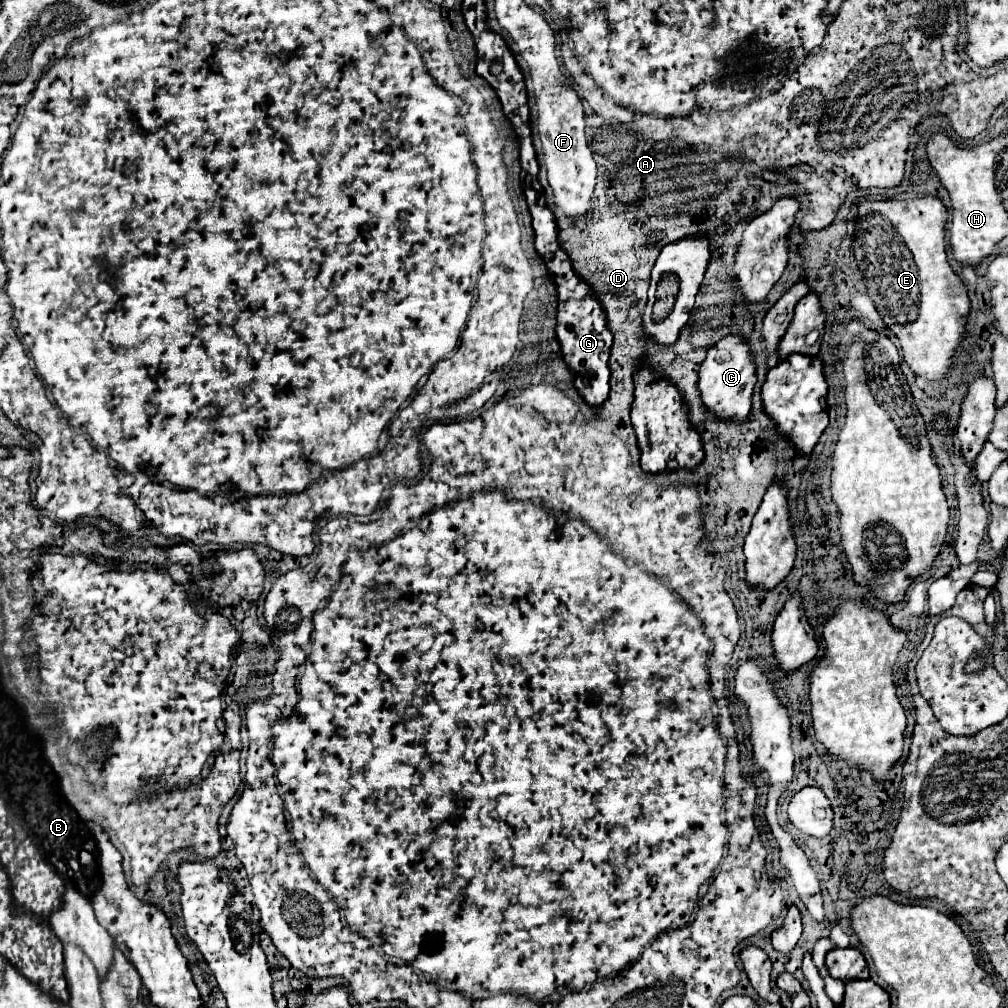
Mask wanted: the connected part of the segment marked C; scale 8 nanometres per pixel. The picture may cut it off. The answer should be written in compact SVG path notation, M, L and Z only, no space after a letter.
M727 336L723 340L719 340L713 348L709 348L707 358L703 360L701 370L699 370L697 388L701 394L703 408L709 414L713 414L717 420L747 424L755 382L757 382L755 364L751 360L751 352L749 352L745 340L739 336Z

